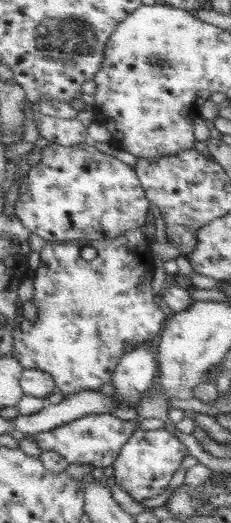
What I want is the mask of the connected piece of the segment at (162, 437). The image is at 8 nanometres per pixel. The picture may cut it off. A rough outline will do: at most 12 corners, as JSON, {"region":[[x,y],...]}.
{"region":[[140,427],[115,461],[139,502],[170,489],[188,447]]}

